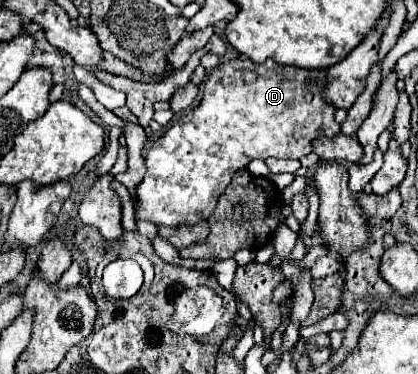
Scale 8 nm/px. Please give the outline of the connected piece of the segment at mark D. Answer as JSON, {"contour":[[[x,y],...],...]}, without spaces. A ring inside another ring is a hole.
{"contour":[[[238,57],[212,69],[204,83],[204,97],[198,109],[186,113],[184,121],[172,123],[146,151],[146,175],[136,187],[136,219],[146,219],[166,227],[202,223],[214,211],[216,201],[230,183],[232,175],[246,167],[252,159],[300,159],[312,151],[312,141],[316,137],[334,137],[338,133],[338,123],[334,121],[334,109],[322,101],[324,85],[326,71],[294,69],[278,65],[272,59],[256,65],[248,57]],[[242,69],[258,71],[258,79],[246,85]]]}

